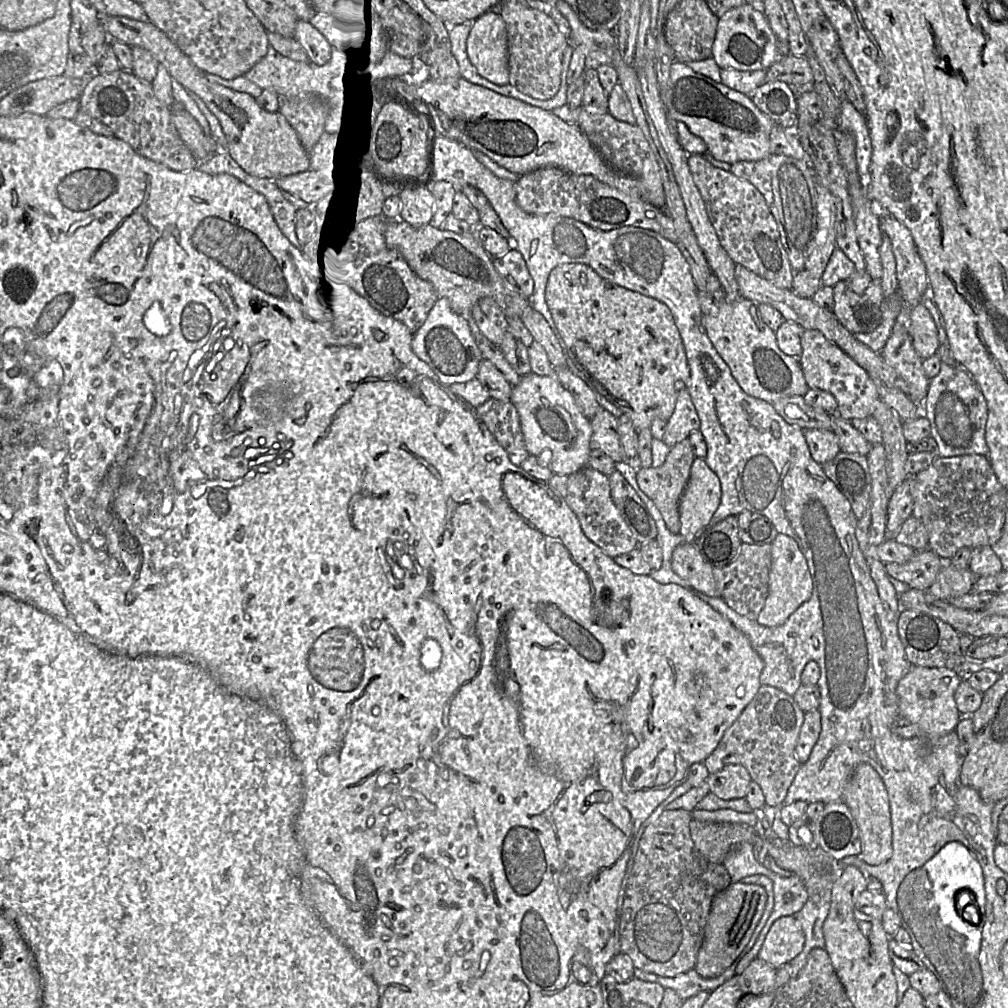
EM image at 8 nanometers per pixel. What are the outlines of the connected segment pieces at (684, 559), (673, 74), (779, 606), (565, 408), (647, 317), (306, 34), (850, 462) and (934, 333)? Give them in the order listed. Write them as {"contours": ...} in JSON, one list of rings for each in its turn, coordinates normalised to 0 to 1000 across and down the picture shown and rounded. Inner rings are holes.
{"contours":[[[[689,539],[673,541],[667,550],[668,566],[687,583],[704,592],[714,592],[706,563],[697,555]]],[[[670,61],[665,66],[662,85],[655,89],[655,95],[664,118],[680,122],[687,133],[700,142],[701,152],[708,158],[726,164],[733,160],[755,159],[765,153],[763,136],[770,123],[751,107],[742,94],[688,71],[681,63]]],[[[772,529],[765,539],[765,553],[763,587],[759,600],[750,614],[752,619],[759,622],[771,622],[778,619],[791,603],[803,595],[807,585],[801,557],[785,533]]],[[[526,369],[518,373],[516,379],[508,385],[506,398],[515,411],[520,441],[525,451],[535,454],[538,449],[542,449],[542,457],[538,460],[543,461],[550,470],[557,472],[564,472],[583,462],[587,433],[585,416],[576,410],[567,391],[557,382],[551,372],[535,373]]],[[[561,261],[548,267],[541,286],[541,298],[559,337],[561,363],[564,367],[569,367],[585,385],[589,384],[595,392],[613,405],[618,412],[622,412],[632,428],[644,425],[647,418],[651,415],[662,418],[666,414],[670,406],[672,391],[676,386],[680,386],[684,378],[685,367],[674,327],[665,307],[659,301],[607,281],[597,276],[587,265],[579,261]]],[[[297,19],[293,28],[293,38],[303,49],[307,61],[319,65],[327,61],[330,47],[323,37],[308,22]]],[[[833,447],[814,462],[818,471],[840,494],[850,516],[854,515],[863,498],[865,484],[860,452]]],[[[915,301],[904,309],[903,333],[906,344],[915,357],[929,352],[934,341],[931,327],[924,311]]]]}

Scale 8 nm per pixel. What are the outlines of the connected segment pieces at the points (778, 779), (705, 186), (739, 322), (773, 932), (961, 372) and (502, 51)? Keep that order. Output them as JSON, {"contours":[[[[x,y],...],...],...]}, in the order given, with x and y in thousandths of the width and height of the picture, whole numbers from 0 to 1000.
{"contours":[[[[755,681],[732,713],[721,723],[709,744],[697,755],[703,768],[723,758],[734,758],[756,783],[760,800],[775,801],[795,757],[789,749],[799,706],[787,690],[765,681]]],[[[684,153],[683,164],[714,242],[727,260],[772,286],[785,288],[789,270],[757,193],[744,181],[707,165],[697,153]]],[[[738,296],[719,298],[709,311],[697,313],[701,333],[723,363],[728,376],[743,393],[765,401],[778,394],[797,394],[803,384],[793,356],[784,354],[773,346],[769,329],[756,318],[752,303]]],[[[790,909],[772,911],[764,920],[752,950],[765,960],[774,960],[786,953],[797,941],[799,929]]],[[[934,361],[932,371],[923,377],[921,390],[912,413],[918,413],[924,422],[924,434],[931,445],[930,453],[947,453],[968,450],[980,453],[977,437],[980,415],[979,399],[963,372],[950,361]]],[[[493,9],[469,21],[462,50],[476,75],[493,84],[505,83],[503,29]]]]}

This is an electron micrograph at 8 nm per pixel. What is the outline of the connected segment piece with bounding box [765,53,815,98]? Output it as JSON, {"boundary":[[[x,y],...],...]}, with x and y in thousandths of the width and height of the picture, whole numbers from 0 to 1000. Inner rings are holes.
{"boundary":[[[777,54],[760,69],[759,82],[776,80],[781,82],[790,94],[807,89],[808,73],[800,57]]]}

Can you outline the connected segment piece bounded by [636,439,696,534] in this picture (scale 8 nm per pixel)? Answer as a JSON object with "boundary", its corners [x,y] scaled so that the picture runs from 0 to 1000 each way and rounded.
{"boundary":[[[679,436],[665,444],[657,462],[651,464],[632,463],[633,482],[649,498],[662,524],[669,530],[675,530],[674,499],[684,476],[686,462],[689,454],[684,436]]]}

